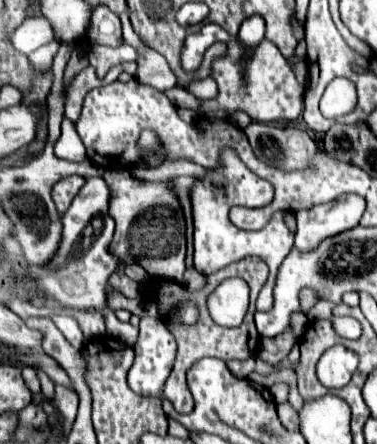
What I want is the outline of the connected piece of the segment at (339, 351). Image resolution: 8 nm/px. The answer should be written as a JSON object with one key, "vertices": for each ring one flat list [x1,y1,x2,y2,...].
{"vertices":[[333,346,321,356,317,364,319,382,327,388,341,388,357,372,357,364,359,356,353,350,345,346]]}

